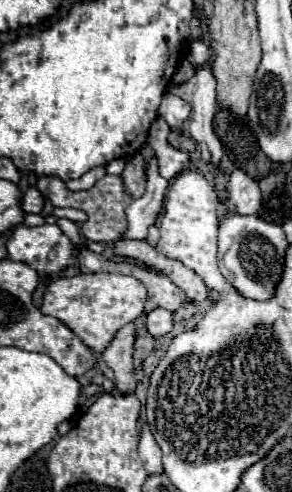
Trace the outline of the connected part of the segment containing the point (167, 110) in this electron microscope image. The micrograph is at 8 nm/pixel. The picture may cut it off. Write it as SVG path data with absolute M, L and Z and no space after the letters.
M166 93L162 97L162 103L160 103L160 109L158 109L160 117L170 125L170 129L178 135L182 135L182 125L186 125L188 117L190 117L190 107L184 99L180 99L178 95L172 95L172 93Z

